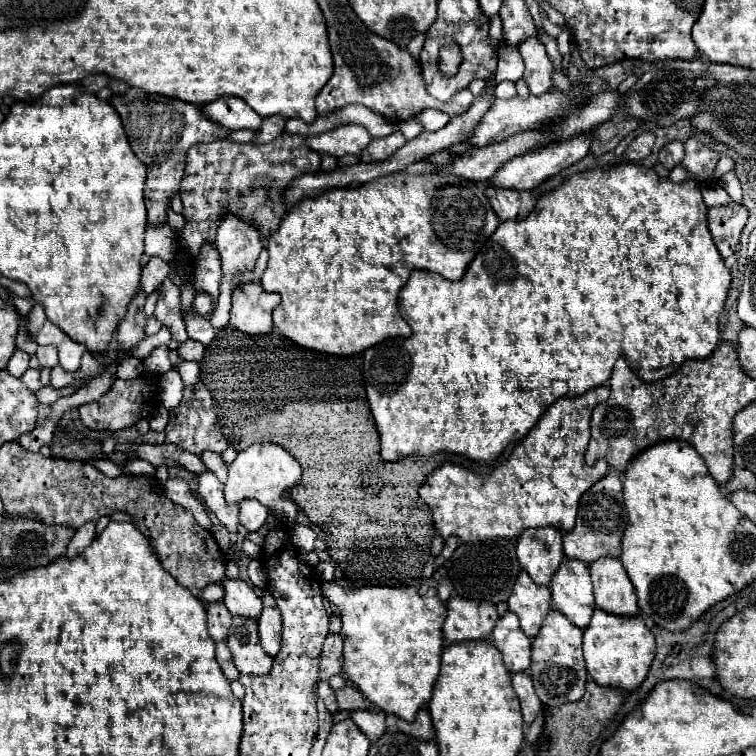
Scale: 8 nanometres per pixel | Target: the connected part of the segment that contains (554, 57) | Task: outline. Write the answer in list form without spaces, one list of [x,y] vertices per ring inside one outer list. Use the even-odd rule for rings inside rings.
[[[537,29],[537,37],[539,37],[539,41],[543,41],[543,45],[547,47],[547,55],[551,57],[551,61],[559,67],[559,69],[563,69],[563,57],[559,55],[559,51],[557,51],[557,39],[555,37],[551,37],[551,35],[547,35],[543,29]]]

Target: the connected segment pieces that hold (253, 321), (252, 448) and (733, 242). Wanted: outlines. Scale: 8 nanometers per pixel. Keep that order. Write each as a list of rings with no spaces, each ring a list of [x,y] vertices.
[[[241,283],[233,291],[231,325],[247,335],[265,335],[273,329],[271,311],[279,301],[277,293],[265,293],[259,283]]]
[[[255,443],[255,445],[249,445],[245,451],[241,451],[237,459],[229,465],[229,479],[225,483],[225,499],[229,503],[237,503],[241,499],[257,499],[265,507],[273,509],[275,515],[285,525],[293,525],[299,515],[299,507],[295,503],[283,503],[281,493],[297,485],[299,477],[301,477],[301,465],[289,451],[273,443]]]
[[[729,203],[725,207],[711,207],[709,209],[709,213],[707,213],[709,231],[711,231],[713,241],[715,241],[723,259],[733,255],[733,251],[739,243],[741,229],[747,223],[747,217],[749,217],[747,209],[739,203]]]

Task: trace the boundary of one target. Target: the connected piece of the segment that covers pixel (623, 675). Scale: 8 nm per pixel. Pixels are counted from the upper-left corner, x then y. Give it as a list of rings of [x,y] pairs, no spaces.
[[[595,609],[591,623],[583,629],[583,653],[589,677],[599,685],[611,685],[625,691],[637,689],[655,657],[655,637],[641,615],[613,615]]]

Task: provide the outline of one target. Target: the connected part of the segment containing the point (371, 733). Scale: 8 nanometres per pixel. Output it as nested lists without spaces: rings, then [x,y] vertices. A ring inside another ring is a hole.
[[[353,711],[351,719],[371,741],[377,741],[385,731],[385,713],[383,711]]]

